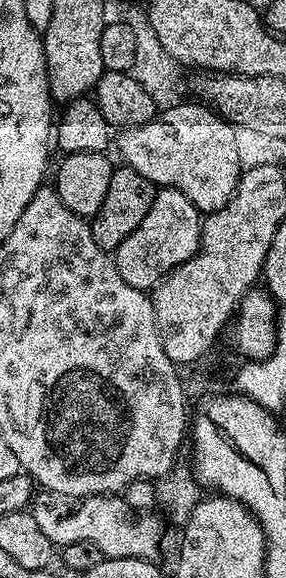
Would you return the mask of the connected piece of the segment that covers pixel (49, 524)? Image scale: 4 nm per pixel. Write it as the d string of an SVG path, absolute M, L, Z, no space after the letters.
M42 490L35 493L32 499L32 513L36 516L36 525L42 529L44 536L48 536L48 540L54 542L55 547L61 548L73 542L91 542L92 544L96 544L96 548L100 548L100 552L107 558L145 558L147 560L154 560L159 557L157 554L158 549L162 546L162 522L157 518L156 515L158 514L136 511L118 494L93 494L87 498L77 498L76 496L68 496L67 494L57 494L51 490Z

